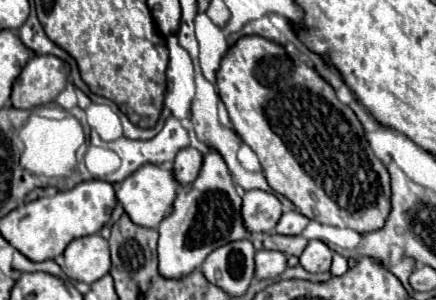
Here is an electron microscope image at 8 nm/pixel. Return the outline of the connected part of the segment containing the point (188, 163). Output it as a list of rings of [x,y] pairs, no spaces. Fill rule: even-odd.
[[[184,147],[176,159],[174,159],[174,177],[186,185],[186,183],[192,183],[198,173],[200,173],[200,167],[202,167],[202,151],[194,149],[194,147]]]

